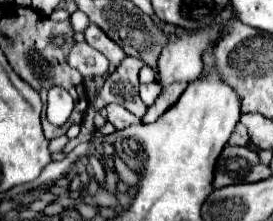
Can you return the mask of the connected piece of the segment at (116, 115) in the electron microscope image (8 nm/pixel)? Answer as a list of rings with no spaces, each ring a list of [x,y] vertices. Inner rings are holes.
[[[116,103],[108,105],[106,111],[108,111],[108,121],[110,121],[116,129],[126,129],[126,127],[130,127],[130,125],[140,123],[140,119],[138,119],[136,115],[132,115],[130,111],[126,111],[124,107],[120,107],[120,105],[116,105]]]

